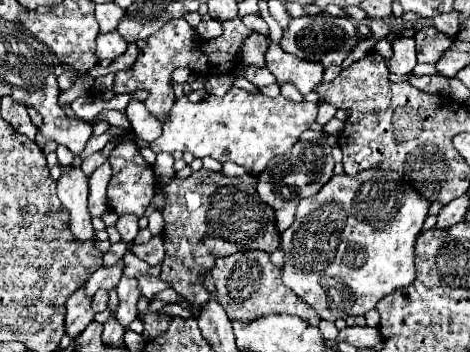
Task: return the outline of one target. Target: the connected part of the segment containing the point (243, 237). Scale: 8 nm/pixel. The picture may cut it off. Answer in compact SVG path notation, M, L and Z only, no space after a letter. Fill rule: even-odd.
M207 169L195 171L187 179L173 177L171 183L163 185L165 195L163 207L163 241L165 241L165 259L161 279L171 283L177 295L183 295L189 303L205 305L209 293L201 285L199 277L203 271L209 271L217 257L227 257L237 251L261 249L273 253L279 247L279 235L275 233L275 213L263 203L255 191L257 177L227 177L221 173L211 173Z

